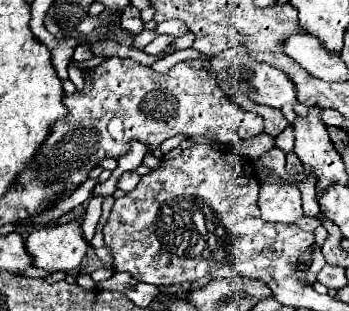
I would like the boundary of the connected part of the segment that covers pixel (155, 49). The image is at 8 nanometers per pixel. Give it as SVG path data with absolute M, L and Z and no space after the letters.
M158 35L143 51L147 53L147 55L161 55L174 41L175 37L173 36Z

